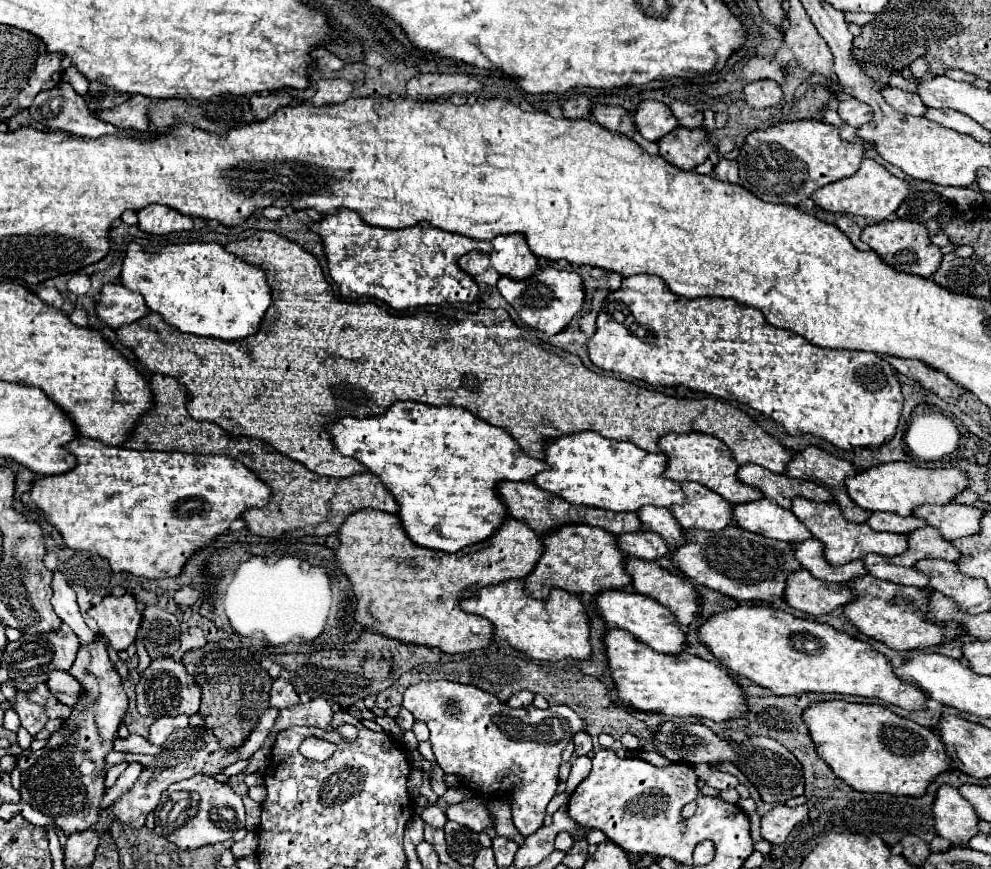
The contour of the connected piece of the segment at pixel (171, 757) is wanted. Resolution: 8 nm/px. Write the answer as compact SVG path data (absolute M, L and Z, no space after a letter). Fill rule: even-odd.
M269 709L265 711L265 715L261 715L255 731L249 735L249 739L237 749L237 751L225 751L219 747L217 739L213 739L213 733L211 731L205 731L205 727L187 727L187 729L175 729L171 733L171 739L167 739L163 743L163 751L161 755L157 755L157 759L143 767L137 783L133 789L129 789L125 795L121 795L111 809L105 809L105 819L101 819L101 823L105 821L105 825L111 827L111 817L117 817L123 825L133 825L133 827L143 827L145 823L145 817L149 811L153 811L161 799L161 793L175 781L181 781L181 779L187 779L191 777L193 773L209 773L209 775L215 775L219 773L223 767L235 763L237 759L247 759L251 757L265 741L265 735L269 735L269 731L273 729L273 723L275 723L275 717L277 717L277 709Z

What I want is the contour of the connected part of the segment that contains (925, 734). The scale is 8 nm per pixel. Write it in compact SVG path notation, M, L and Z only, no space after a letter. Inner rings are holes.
M841 699L831 701L817 701L807 707L803 713L803 721L809 729L813 745L821 759L831 767L831 771L843 779L855 791L865 793L889 793L889 795L923 795L929 781L951 769L951 759L945 753L945 747L937 735L937 731L927 729L915 721L903 719L881 705L867 705L867 703L847 703Z

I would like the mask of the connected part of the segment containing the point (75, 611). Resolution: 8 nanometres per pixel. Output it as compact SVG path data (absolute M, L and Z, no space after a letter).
M59 571L53 573L51 587L53 587L53 599L51 599L51 603L53 603L53 609L59 615L59 619L63 623L67 623L75 631L75 635L79 637L79 641L83 645L93 643L99 637L99 633L95 633L93 629L87 627L85 619L79 613L79 607L77 607L77 601L75 601L75 593L67 585L65 577Z

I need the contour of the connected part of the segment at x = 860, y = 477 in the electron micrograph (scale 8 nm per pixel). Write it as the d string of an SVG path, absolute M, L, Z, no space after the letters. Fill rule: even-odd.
M883 463L859 471L845 479L849 497L865 511L887 511L895 515L911 515L919 505L947 505L951 497L959 495L967 487L967 473L961 469L923 469L913 463Z

